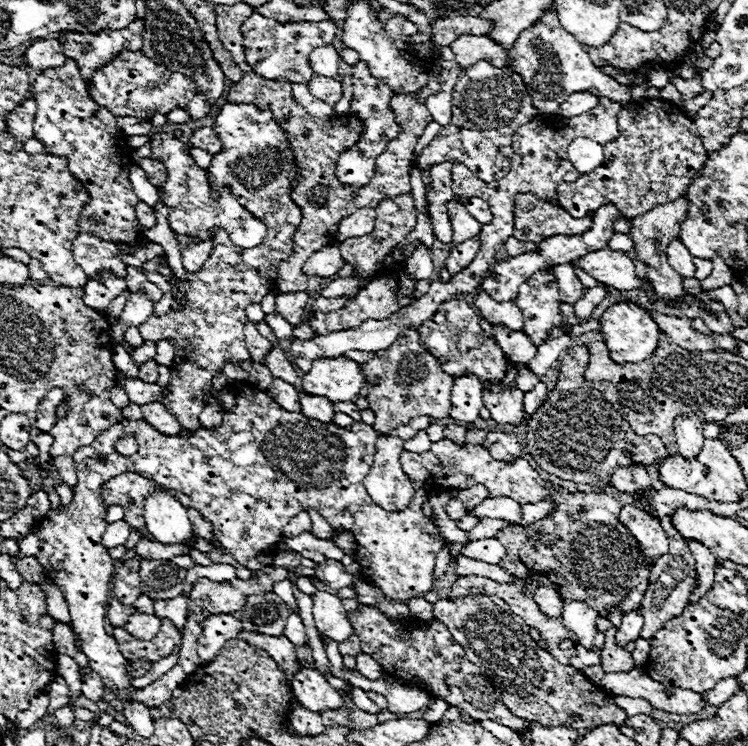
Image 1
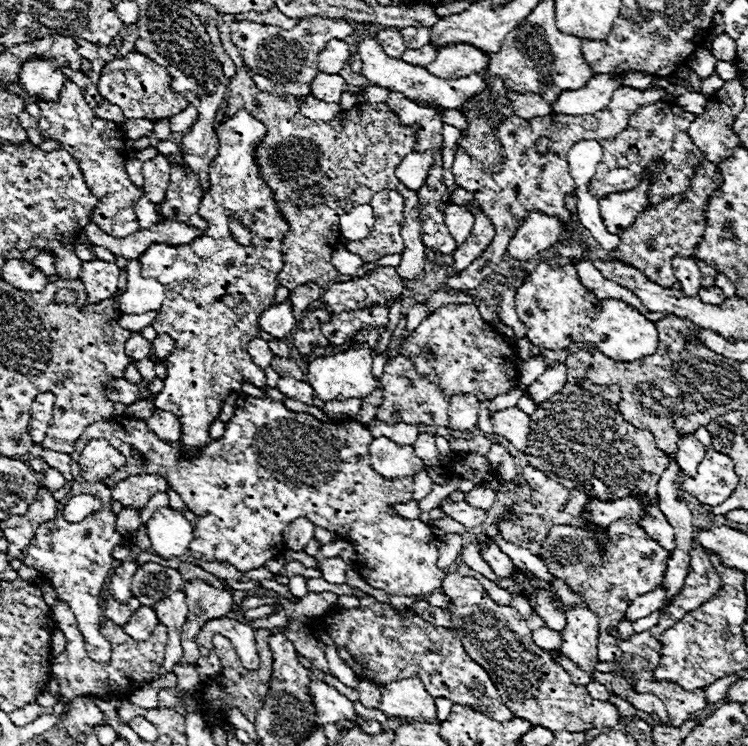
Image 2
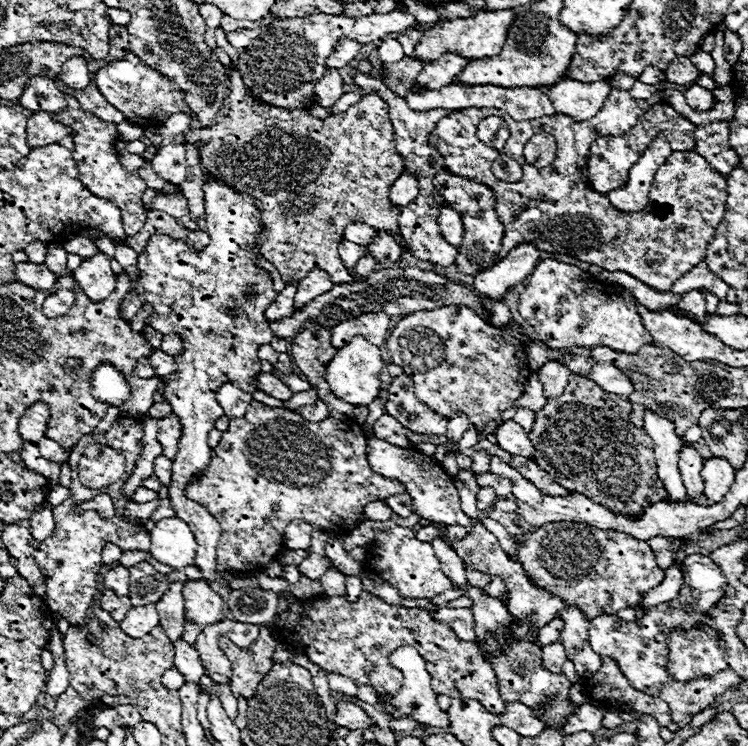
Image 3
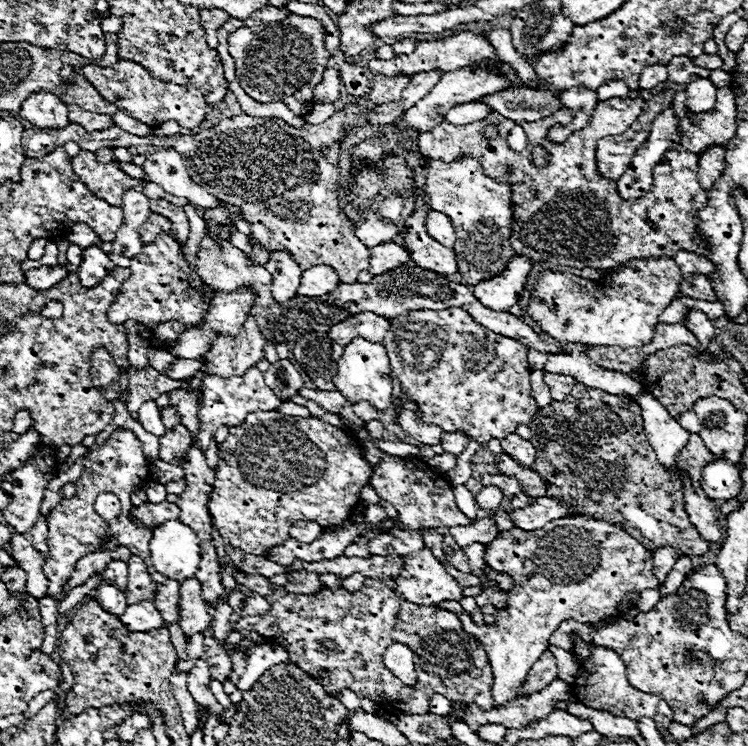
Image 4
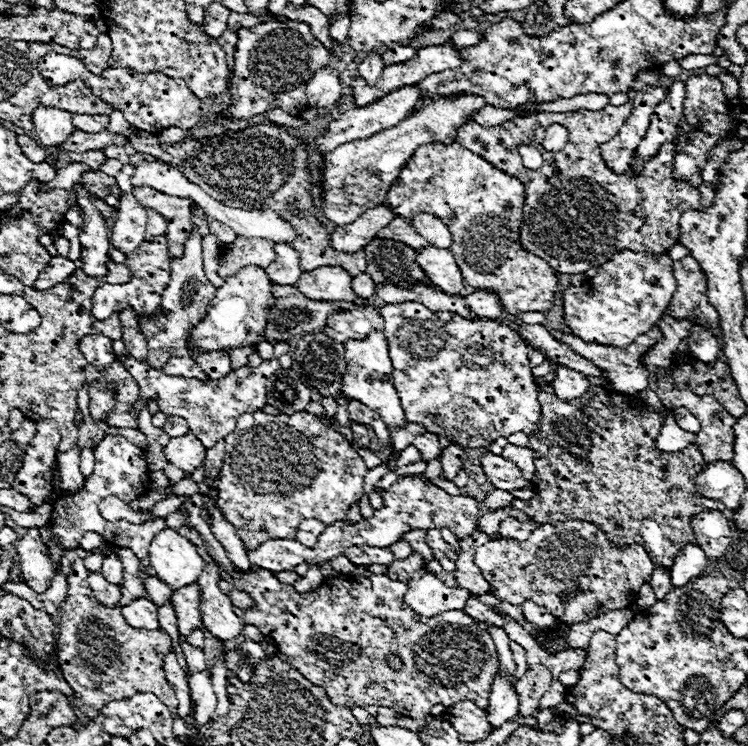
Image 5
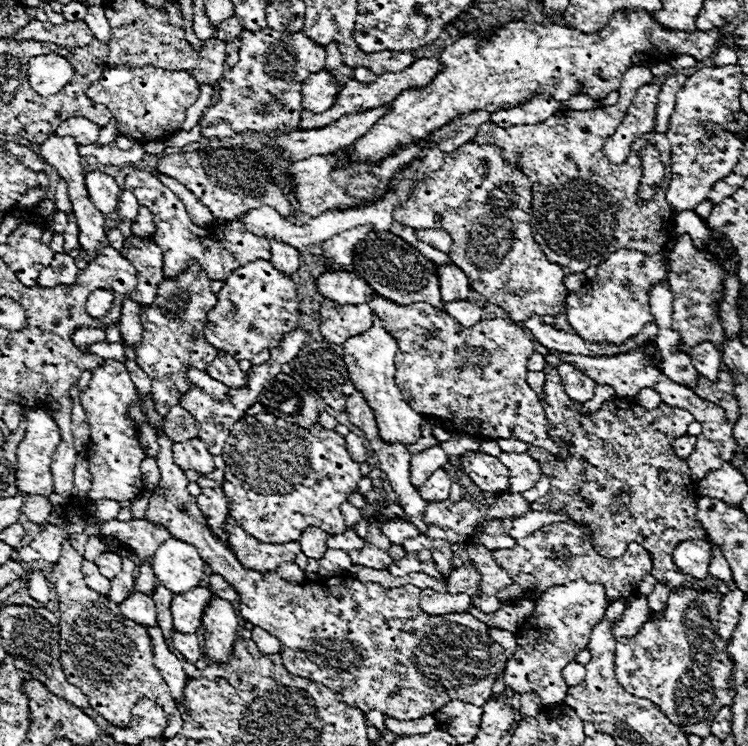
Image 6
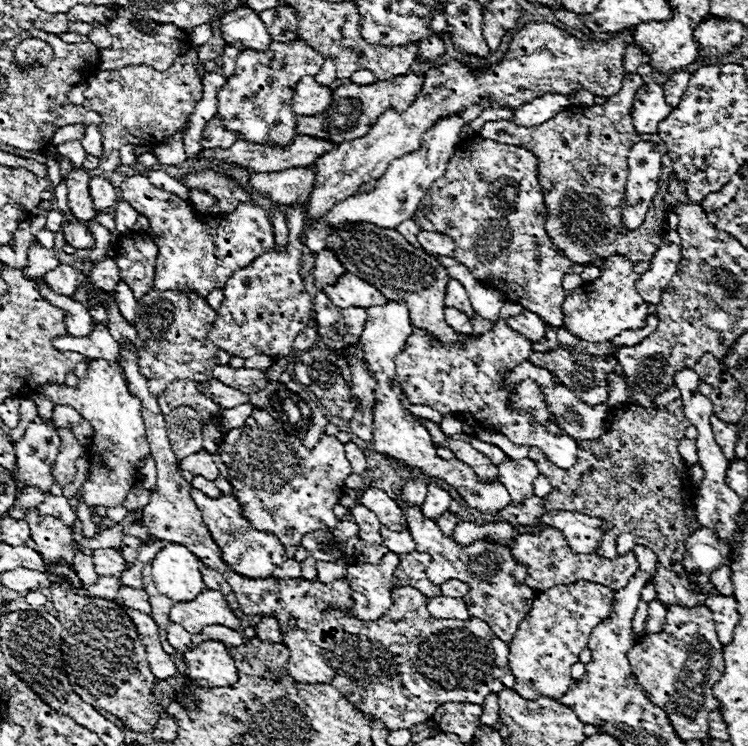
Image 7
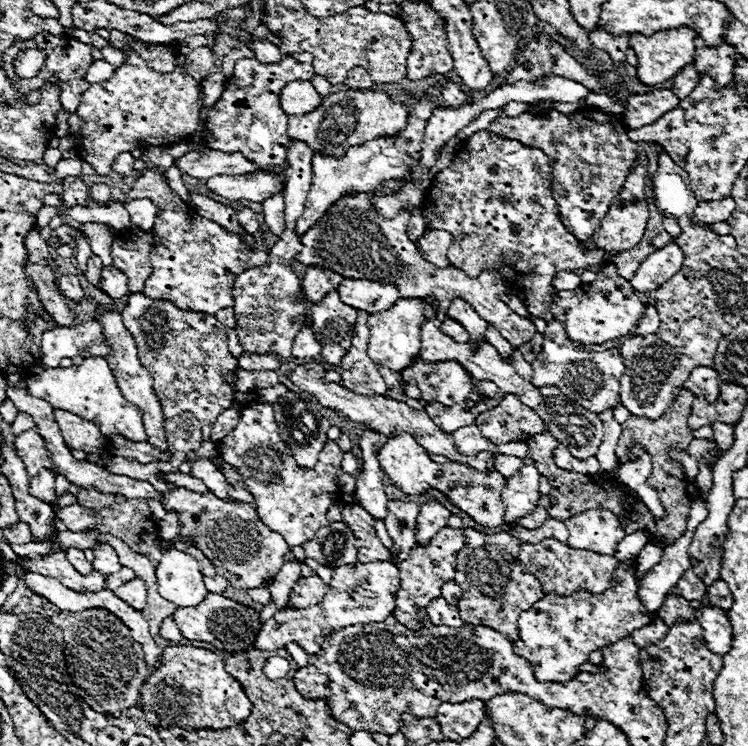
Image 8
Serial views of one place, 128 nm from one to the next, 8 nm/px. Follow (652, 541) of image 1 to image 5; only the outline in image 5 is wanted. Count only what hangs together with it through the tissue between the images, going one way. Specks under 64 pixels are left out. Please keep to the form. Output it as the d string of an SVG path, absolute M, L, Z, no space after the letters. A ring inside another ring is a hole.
M566 520L566 522L550 522L542 524L542 528L534 530L528 540L490 540L484 546L478 548L474 556L476 566L482 570L484 578L494 588L494 596L502 596L504 602L510 602L514 606L524 604L526 600L536 602L538 606L544 606L552 616L564 620L566 624L574 622L590 622L592 618L598 618L604 612L628 608L636 602L638 590L644 582L650 582L654 562L650 560L648 552L640 544L610 544L606 534L596 528L590 522L584 520ZM564 592L578 592L574 598L566 600L562 598ZM498 670L490 688L490 704L486 708L486 716L494 728L502 726L508 718L514 718L518 714L520 700L510 678L512 676L502 676Z

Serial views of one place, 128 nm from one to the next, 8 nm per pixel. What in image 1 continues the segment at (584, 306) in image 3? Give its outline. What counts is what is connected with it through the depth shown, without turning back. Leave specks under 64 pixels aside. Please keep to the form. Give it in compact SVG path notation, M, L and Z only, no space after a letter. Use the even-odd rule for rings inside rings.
M536 272L522 284L516 298L518 308L522 308L526 332L534 344L548 340L548 330L552 326L564 324L560 316L558 286L550 272ZM614 304L610 306L604 314L602 314L602 320L600 320L600 332L604 336L604 342L610 350L610 358L618 364L624 364L624 362L632 362L632 364L638 364L646 358L650 358L656 348L658 348L658 336L660 336L660 328L658 324L636 304Z

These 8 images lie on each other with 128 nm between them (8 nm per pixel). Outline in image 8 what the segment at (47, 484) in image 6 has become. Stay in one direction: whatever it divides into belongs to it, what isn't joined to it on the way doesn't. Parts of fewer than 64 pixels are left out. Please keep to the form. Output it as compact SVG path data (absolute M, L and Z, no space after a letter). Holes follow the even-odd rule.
M30 428L28 432L22 432L14 440L16 454L26 466L28 478L38 476L40 470L52 470L56 472L56 466L52 462L52 454L46 450L44 438L38 434L38 428Z

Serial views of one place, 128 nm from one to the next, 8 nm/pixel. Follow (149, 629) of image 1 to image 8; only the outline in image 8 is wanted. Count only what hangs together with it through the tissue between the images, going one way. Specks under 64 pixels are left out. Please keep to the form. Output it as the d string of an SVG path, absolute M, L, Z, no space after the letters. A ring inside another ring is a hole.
M140 578L130 580L130 584L122 584L122 588L116 588L114 594L118 598L122 598L126 604L130 604L136 610L144 610L146 608L146 586Z

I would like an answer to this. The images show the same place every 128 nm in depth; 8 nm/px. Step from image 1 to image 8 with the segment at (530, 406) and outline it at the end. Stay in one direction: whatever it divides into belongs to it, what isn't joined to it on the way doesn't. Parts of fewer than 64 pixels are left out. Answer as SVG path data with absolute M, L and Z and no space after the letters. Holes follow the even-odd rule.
M556 320L548 322L548 328L544 332L544 346L542 352L536 356L536 360L532 362L532 372L534 372L532 382L536 386L544 384L558 386L570 400L578 402L590 412L600 414L620 404L620 376L624 372L624 364L618 348L606 352L582 350L568 340L564 326Z

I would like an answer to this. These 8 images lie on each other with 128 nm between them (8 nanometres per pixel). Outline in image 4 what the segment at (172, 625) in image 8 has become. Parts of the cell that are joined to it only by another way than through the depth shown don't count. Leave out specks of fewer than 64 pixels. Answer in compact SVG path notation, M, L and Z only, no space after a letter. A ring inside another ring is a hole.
M196 660L196 666L192 670L188 670L188 688L190 694L194 696L194 700L202 706L208 708L210 714L218 716L218 722L224 722L224 706L216 702L214 694L210 692L210 668L204 660Z

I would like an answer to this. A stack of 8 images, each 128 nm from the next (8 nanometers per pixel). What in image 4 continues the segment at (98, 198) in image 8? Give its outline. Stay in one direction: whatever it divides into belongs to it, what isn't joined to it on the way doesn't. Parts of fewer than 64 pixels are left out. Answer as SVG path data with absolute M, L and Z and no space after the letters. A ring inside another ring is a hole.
M80 152L72 158L72 168L78 174L78 178L94 192L96 196L102 196L108 204L122 206L122 198L128 190L144 190L144 182L128 176L116 160L102 164L96 160L94 152Z

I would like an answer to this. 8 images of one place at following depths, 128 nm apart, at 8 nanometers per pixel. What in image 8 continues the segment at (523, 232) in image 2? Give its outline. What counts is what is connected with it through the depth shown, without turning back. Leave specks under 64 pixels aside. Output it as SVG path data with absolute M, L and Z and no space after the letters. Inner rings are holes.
M446 318L442 322L442 332L446 332L454 340L468 340L470 338L470 334L464 330L464 326L452 318Z

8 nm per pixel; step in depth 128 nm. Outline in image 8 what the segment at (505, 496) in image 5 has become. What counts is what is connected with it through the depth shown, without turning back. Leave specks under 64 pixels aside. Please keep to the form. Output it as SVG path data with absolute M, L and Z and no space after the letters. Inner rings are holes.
M540 496L538 504L536 504L536 510L534 510L532 514L524 516L524 518L518 518L516 524L522 526L522 528L528 528L528 530L536 530L536 528L540 528L540 526L544 524L544 520L548 518L548 512L546 512L548 504L550 504L548 496Z

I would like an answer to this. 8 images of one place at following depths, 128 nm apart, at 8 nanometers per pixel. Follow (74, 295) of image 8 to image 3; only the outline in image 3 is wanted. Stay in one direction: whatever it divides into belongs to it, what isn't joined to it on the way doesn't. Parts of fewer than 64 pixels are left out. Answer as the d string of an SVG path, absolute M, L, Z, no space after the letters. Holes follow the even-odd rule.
M34 262L16 264L14 278L16 278L16 282L30 286L34 290L50 290L56 282L54 272L50 272L44 264L34 264Z

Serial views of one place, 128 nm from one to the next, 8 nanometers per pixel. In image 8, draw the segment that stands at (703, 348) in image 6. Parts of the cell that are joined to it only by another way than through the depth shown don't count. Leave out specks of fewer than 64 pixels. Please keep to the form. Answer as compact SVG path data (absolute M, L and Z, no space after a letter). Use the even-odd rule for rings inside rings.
M698 366L690 372L690 378L684 382L684 388L692 390L694 394L704 394L710 402L718 398L720 376L710 366Z

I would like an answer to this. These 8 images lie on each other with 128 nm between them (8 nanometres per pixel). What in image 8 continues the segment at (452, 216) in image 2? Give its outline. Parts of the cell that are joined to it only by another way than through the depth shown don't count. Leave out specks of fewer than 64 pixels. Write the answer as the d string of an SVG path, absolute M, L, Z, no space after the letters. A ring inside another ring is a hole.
M426 230L422 234L422 238L418 238L416 242L416 248L420 250L420 254L432 262L432 264L438 264L438 266L448 266L448 248L452 244L452 236L444 230Z

